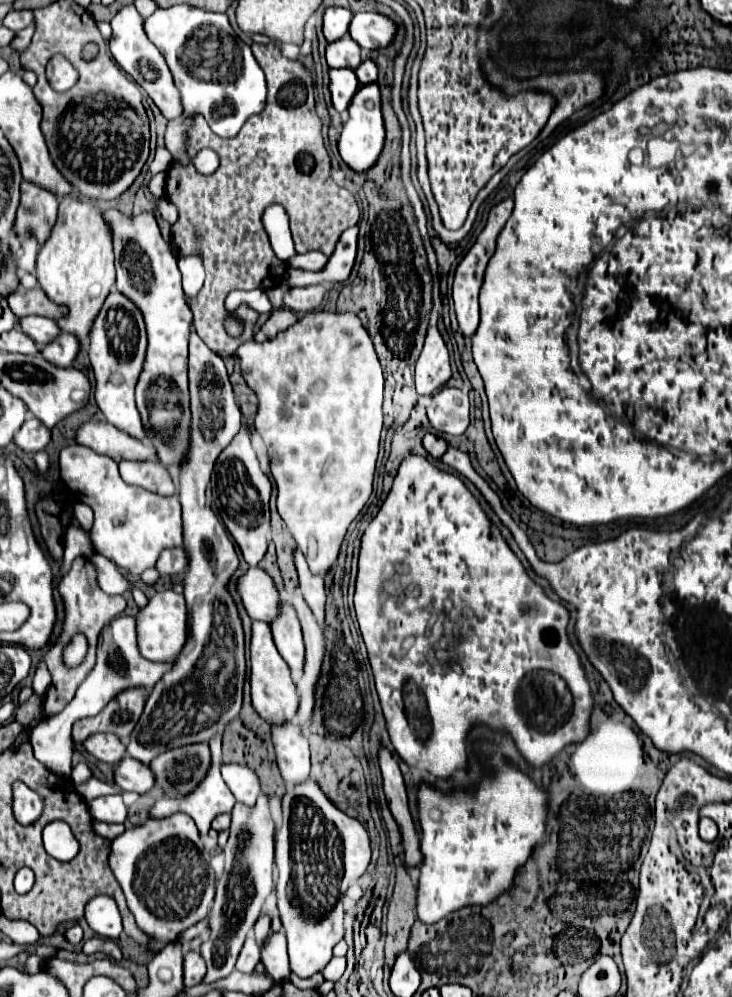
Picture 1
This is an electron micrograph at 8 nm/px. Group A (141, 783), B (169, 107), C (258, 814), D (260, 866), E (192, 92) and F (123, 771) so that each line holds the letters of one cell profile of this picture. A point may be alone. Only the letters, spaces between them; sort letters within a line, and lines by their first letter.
A F
B
C D
E

